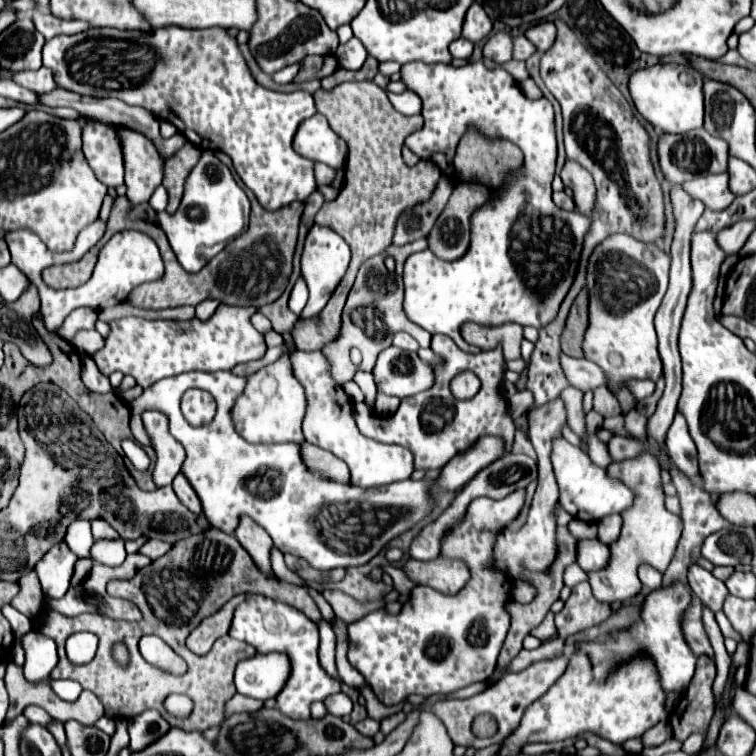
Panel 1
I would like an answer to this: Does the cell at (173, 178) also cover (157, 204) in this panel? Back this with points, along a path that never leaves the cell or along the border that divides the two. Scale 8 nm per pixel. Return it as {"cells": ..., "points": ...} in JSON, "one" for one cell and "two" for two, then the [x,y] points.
{"cells":"two","points":[[161,185],[166,189],[166,192],[168,193],[167,210]]}

